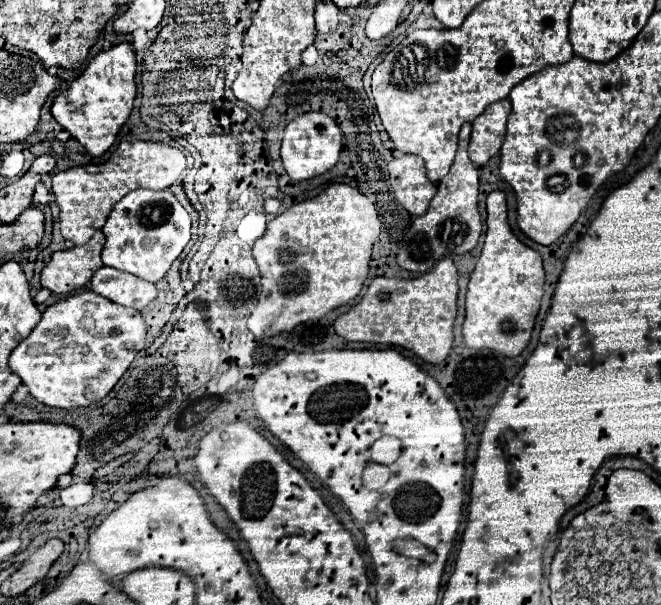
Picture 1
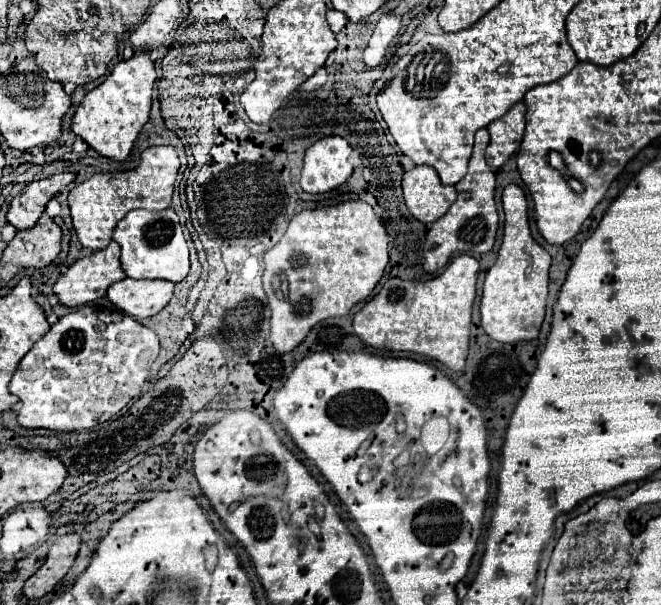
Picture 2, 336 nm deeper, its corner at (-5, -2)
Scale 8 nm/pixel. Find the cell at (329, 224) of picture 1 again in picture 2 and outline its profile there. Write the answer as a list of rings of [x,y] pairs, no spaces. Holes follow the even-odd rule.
[[[349,200],[335,206],[323,206],[315,210],[303,210],[289,222],[283,238],[265,252],[263,288],[271,308],[271,344],[277,352],[291,352],[307,332],[325,318],[345,316],[349,310],[365,300],[389,264],[389,240],[381,220],[373,208],[363,200]]]

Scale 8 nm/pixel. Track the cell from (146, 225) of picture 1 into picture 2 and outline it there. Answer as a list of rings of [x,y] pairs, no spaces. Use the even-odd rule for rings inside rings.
[[[165,208],[161,212],[127,212],[117,224],[113,240],[121,246],[121,268],[129,278],[161,278],[181,282],[189,274],[189,246],[173,208]]]

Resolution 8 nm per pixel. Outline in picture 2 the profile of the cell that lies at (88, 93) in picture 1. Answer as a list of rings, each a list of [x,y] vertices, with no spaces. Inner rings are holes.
[[[147,52],[117,62],[111,74],[97,88],[87,92],[79,102],[71,120],[71,130],[75,132],[75,136],[83,138],[95,152],[111,160],[125,160],[137,134],[149,120],[155,78],[155,66]]]

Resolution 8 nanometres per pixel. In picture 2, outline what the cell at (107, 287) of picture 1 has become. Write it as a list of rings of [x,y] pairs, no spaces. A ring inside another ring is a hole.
[[[123,278],[107,290],[107,298],[133,318],[149,318],[161,312],[173,294],[173,282]]]

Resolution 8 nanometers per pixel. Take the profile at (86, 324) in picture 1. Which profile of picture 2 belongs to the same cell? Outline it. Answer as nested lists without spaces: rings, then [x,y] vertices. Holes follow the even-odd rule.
[[[81,306],[59,318],[57,324],[53,324],[51,330],[43,338],[39,338],[19,362],[9,384],[9,390],[21,400],[17,420],[23,428],[51,428],[57,432],[95,428],[97,424],[111,420],[121,408],[125,408],[133,398],[141,394],[143,382],[147,380],[149,368],[157,354],[157,334],[137,322],[133,316],[111,308]]]

